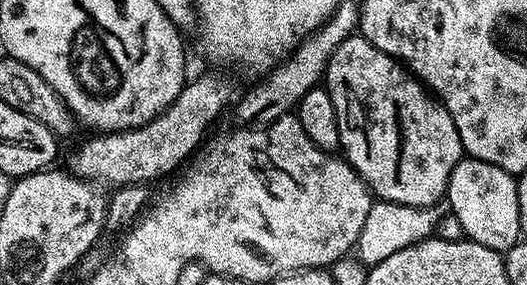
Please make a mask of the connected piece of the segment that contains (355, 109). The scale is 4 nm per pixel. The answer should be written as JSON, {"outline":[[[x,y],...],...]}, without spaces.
{"outline":[[[354,34],[337,46],[327,67],[325,87],[333,98],[333,106],[337,106],[342,155],[355,169],[358,179],[380,201],[427,208],[446,197],[450,174],[465,156],[463,143],[447,107],[439,103],[404,65],[389,54],[377,50],[377,46],[373,46],[373,42],[366,40],[363,35]]]}

